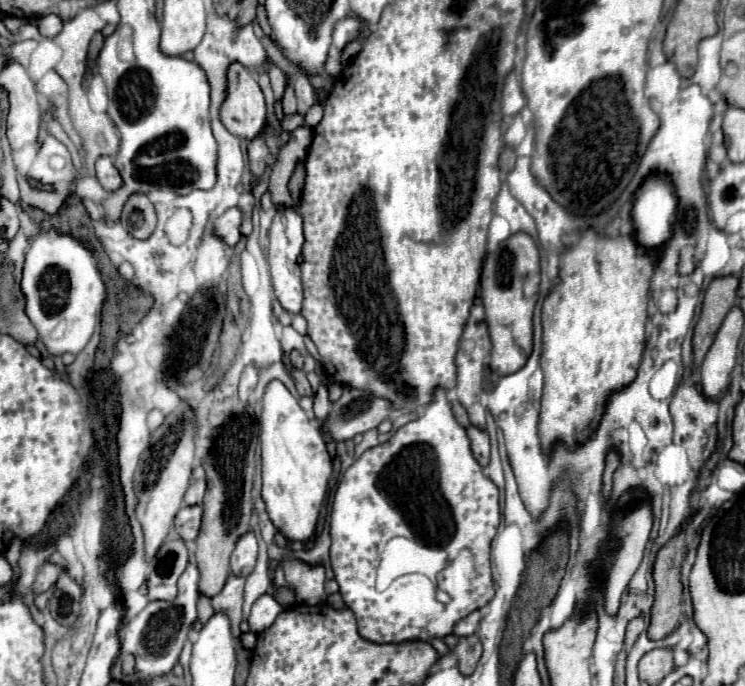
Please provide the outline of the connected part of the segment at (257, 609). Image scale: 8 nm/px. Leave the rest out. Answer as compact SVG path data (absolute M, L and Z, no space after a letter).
M263 594L255 600L253 608L251 608L251 616L249 616L249 628L251 632L259 634L263 632L265 628L269 628L275 618L283 612L285 608L271 596L271 594Z

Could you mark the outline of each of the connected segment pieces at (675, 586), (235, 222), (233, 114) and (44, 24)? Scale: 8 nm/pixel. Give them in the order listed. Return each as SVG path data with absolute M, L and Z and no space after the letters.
M685 534L671 538L657 554L653 580L655 580L655 604L651 608L651 626L647 630L649 640L661 640L669 636L681 618L681 562Z
M233 206L213 222L213 228L215 228L217 236L221 236L229 246L235 246L239 242L239 224L241 224L241 220L243 220L241 210L237 206Z
M229 64L227 92L219 116L231 134L247 140L263 130L265 98L257 80L243 64Z
M49 14L49 16L43 16L43 18L41 18L39 32L41 32L43 36L47 36L47 38L53 38L53 36L57 36L57 34L61 32L61 26L63 26L61 18L59 18L57 14Z

